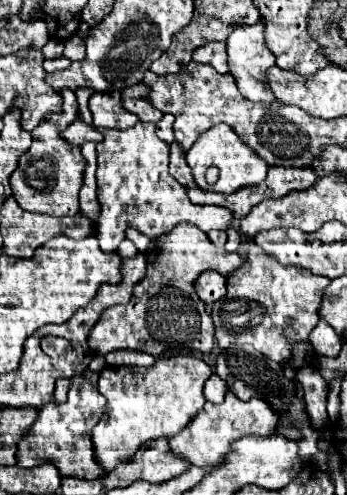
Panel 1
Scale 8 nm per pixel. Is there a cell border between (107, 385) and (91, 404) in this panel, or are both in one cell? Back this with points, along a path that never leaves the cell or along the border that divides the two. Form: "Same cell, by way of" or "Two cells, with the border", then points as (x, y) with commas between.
Two cells, with the border (99, 374), (98, 391), (106, 398), (106, 410), (98, 424), (92, 429), (91, 440), (95, 460), (105, 474)

